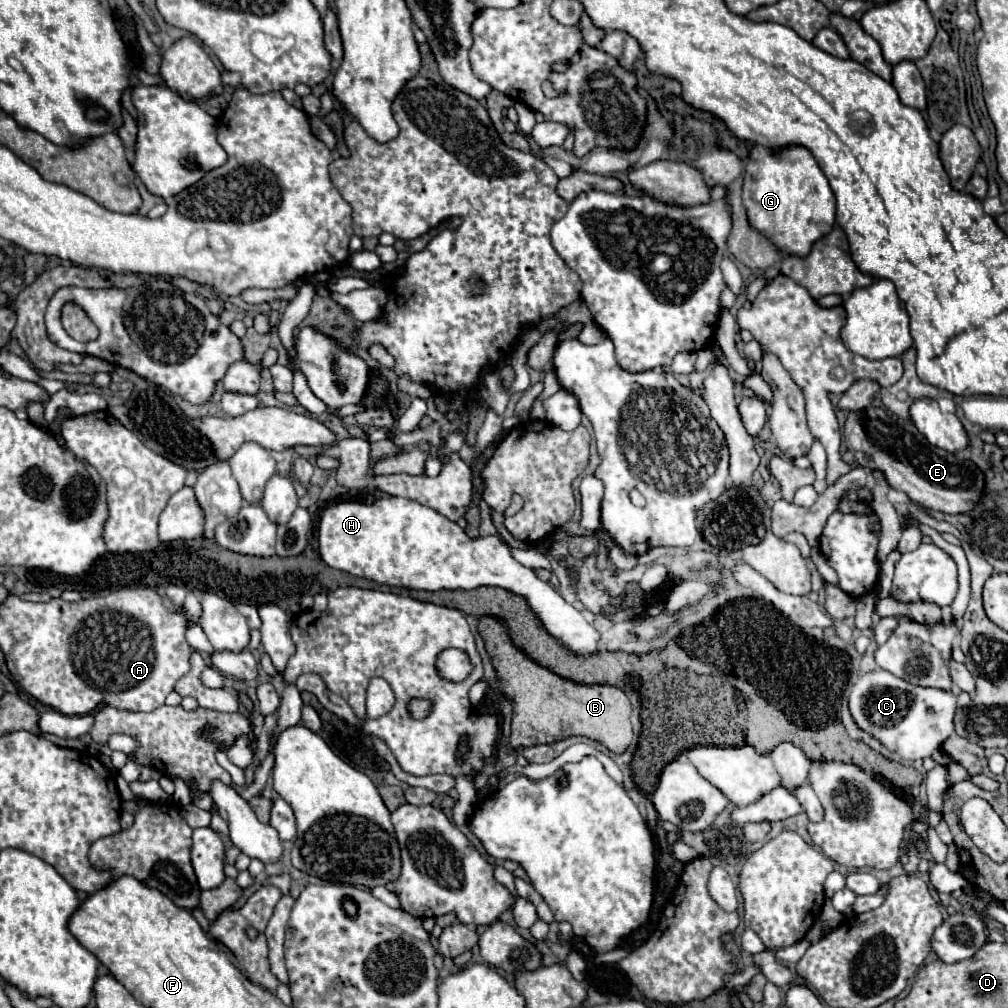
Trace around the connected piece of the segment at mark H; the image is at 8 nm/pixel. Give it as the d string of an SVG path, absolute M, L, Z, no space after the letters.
M386 496L372 504L342 500L322 512L318 526L318 546L322 560L336 570L386 586L410 590L472 590L480 586L500 586L528 600L548 634L576 654L598 650L598 632L570 606L552 584L540 580L532 568L512 558L510 546L498 536L470 538L456 522L410 498Z

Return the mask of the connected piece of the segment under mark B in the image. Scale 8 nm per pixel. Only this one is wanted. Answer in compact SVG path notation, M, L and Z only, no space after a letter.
M480 618L478 630L486 642L486 650L500 678L500 688L514 702L510 748L550 744L568 736L586 736L598 740L608 750L618 754L628 748L632 740L632 704L624 690L604 684L580 686L578 682L568 682L568 678L552 674L552 670L544 670L544 666L536 666L532 658L524 658L524 654L520 654L520 650L512 646L508 630L504 630L504 626L496 622L496 618Z

